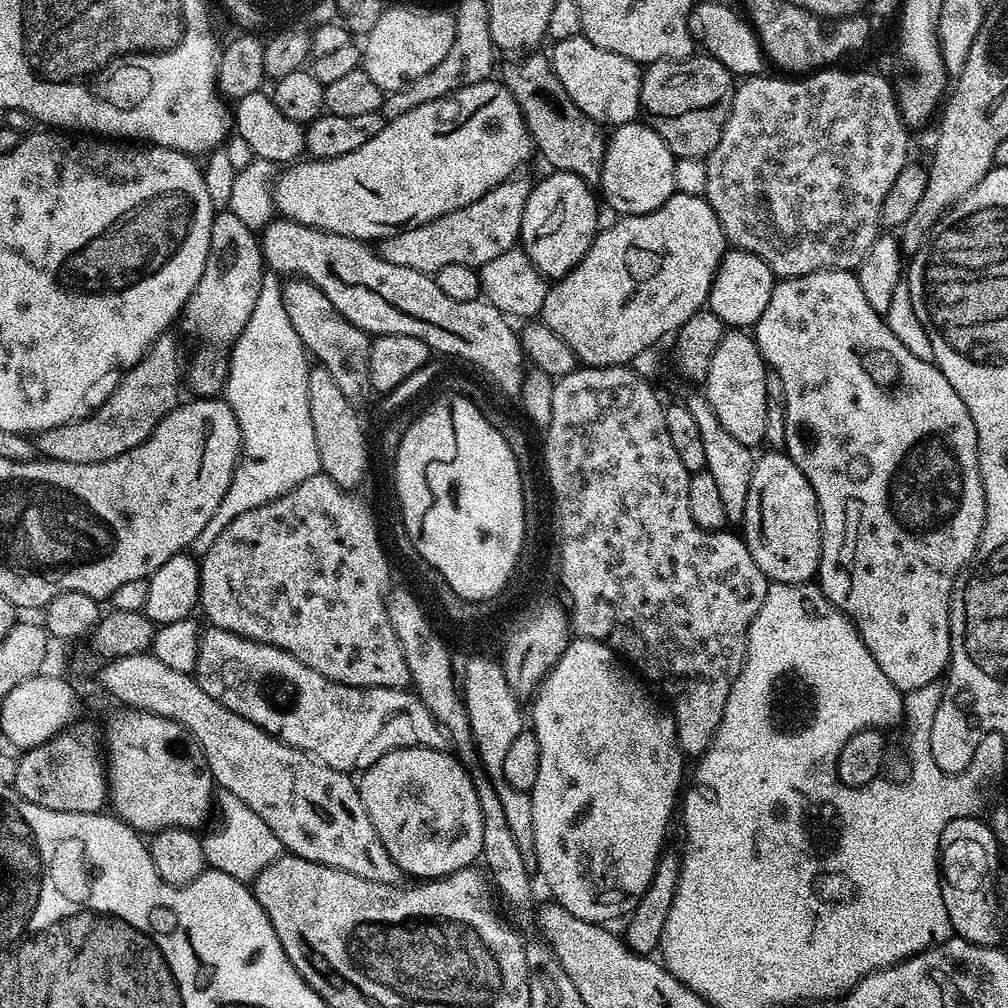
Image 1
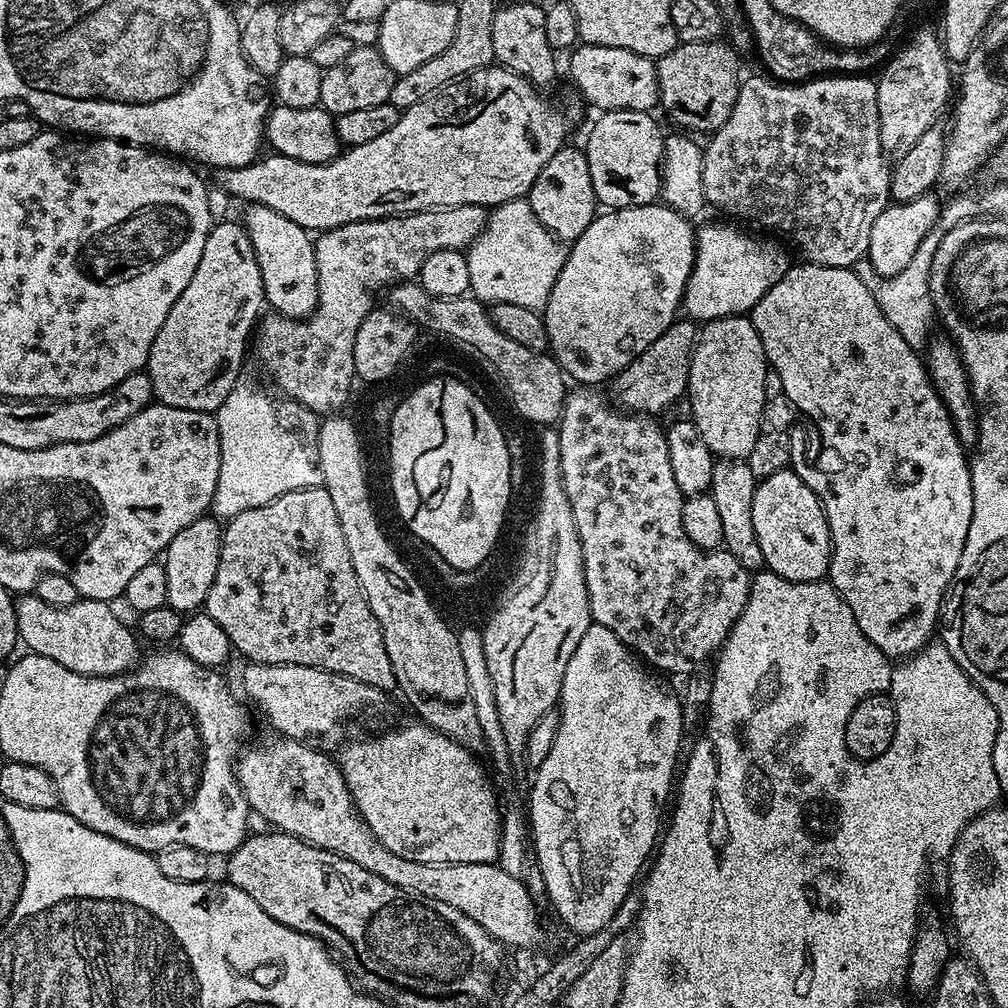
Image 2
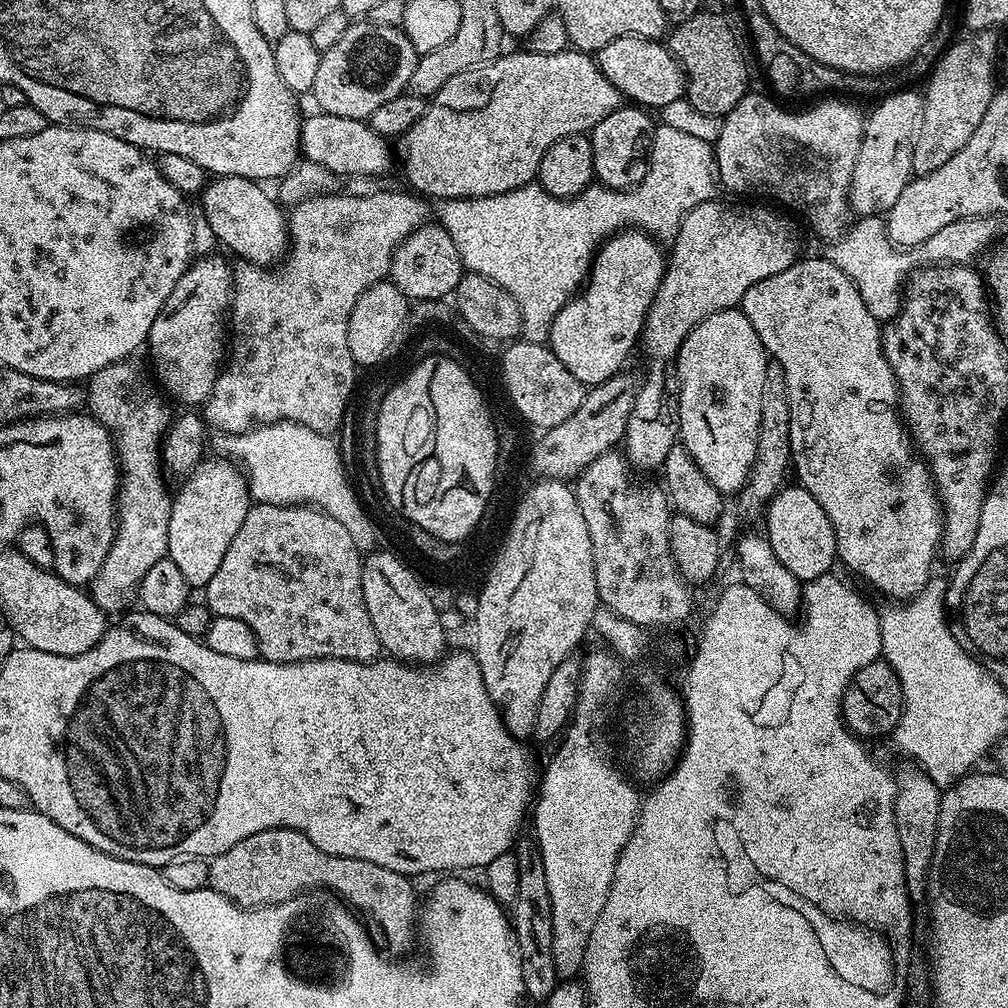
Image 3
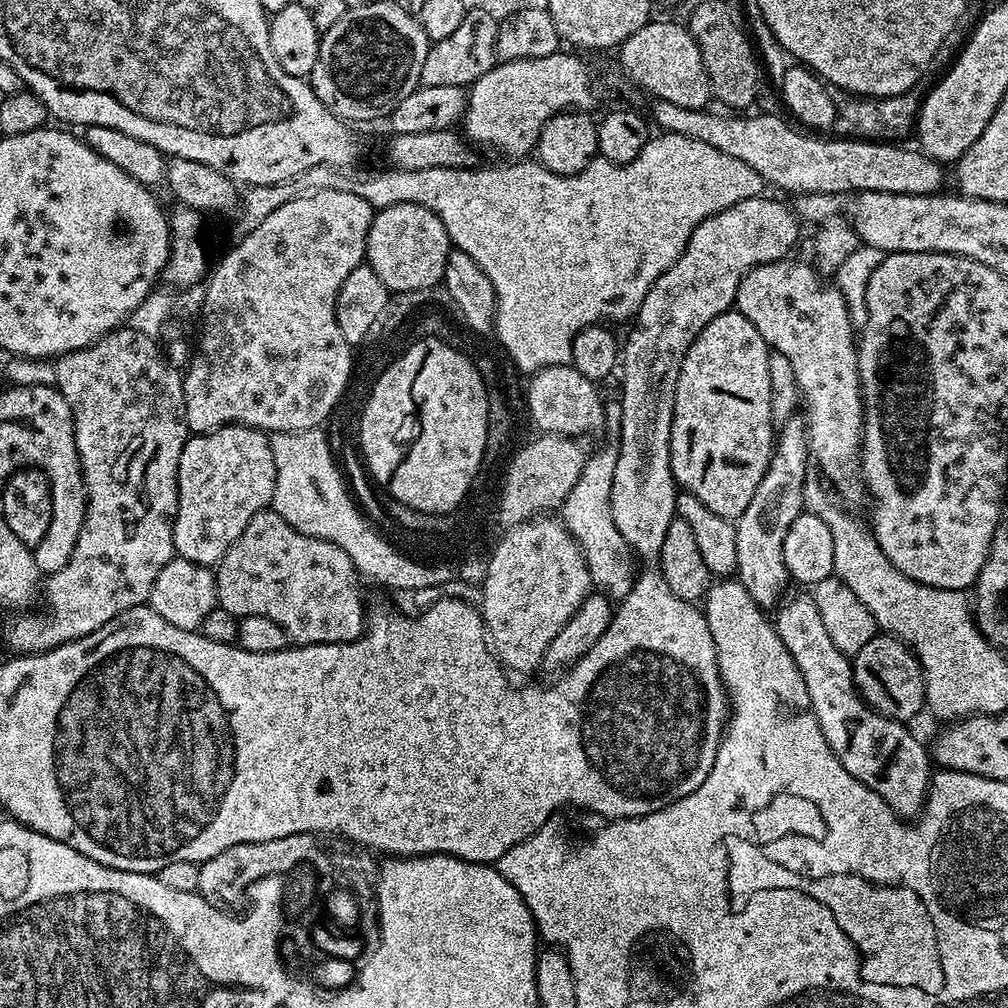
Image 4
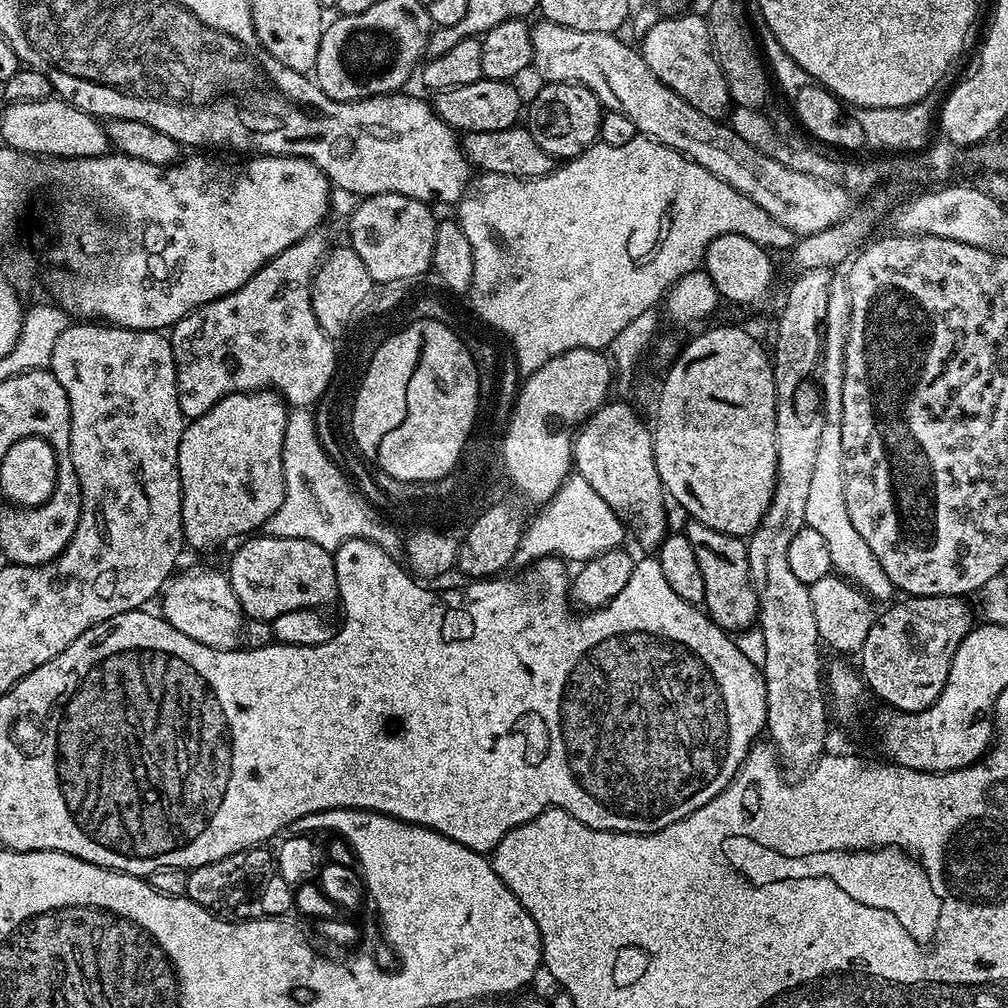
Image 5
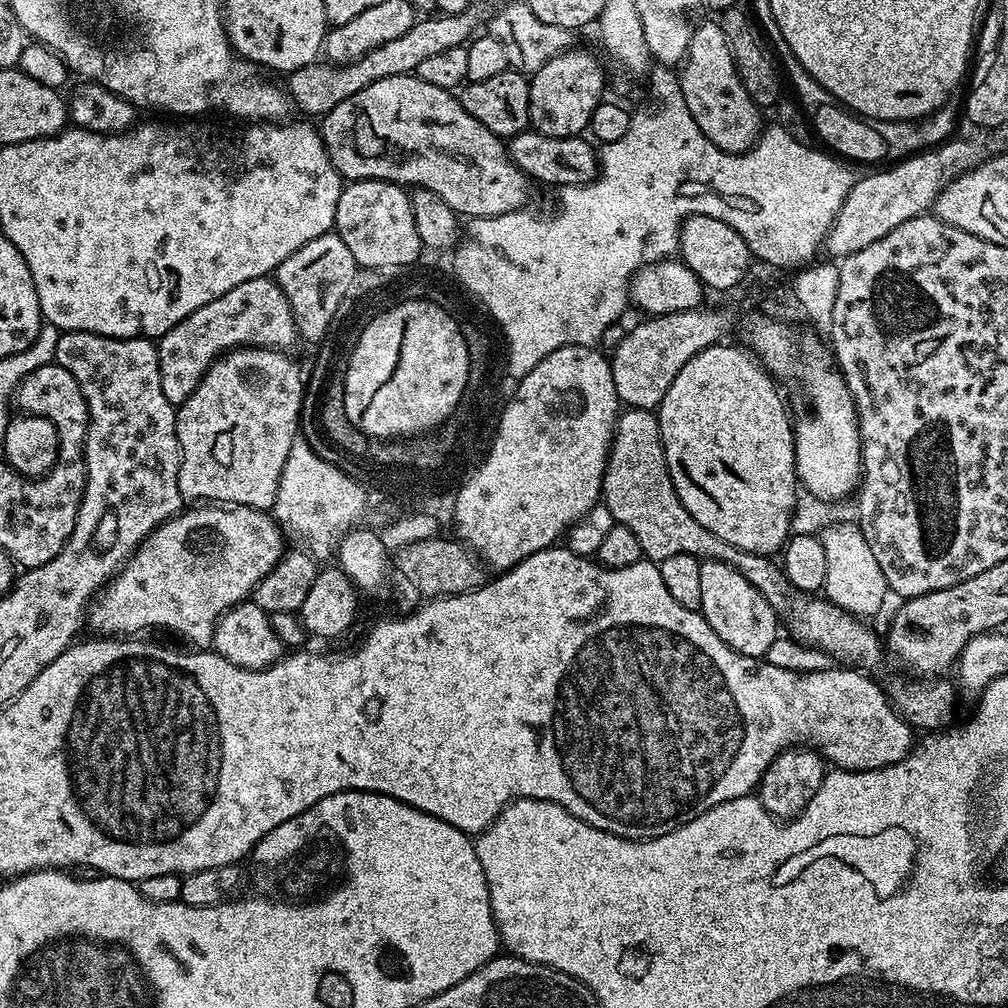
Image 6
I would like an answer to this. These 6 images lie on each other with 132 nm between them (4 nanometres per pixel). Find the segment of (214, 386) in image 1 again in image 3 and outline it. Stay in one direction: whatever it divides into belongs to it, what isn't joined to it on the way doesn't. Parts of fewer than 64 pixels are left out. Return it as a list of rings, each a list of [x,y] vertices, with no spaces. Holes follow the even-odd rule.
[[[200,258],[189,267],[154,318],[146,341],[146,352],[152,355],[150,368],[159,387],[173,401],[196,406],[210,398],[225,363],[226,321],[232,307],[232,268],[212,260]]]

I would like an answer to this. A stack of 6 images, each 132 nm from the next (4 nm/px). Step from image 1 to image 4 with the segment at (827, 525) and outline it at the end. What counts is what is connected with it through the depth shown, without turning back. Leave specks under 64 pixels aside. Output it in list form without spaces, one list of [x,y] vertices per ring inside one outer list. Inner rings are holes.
[[[792,259],[775,260],[751,268],[740,280],[734,308],[747,320],[754,322],[754,330],[762,334],[769,349],[784,354],[790,360],[796,379],[796,390],[799,392],[799,403],[802,405],[804,426],[808,430],[808,450],[811,459],[815,467],[817,464],[832,482],[834,492],[836,487],[835,495],[845,505],[856,504],[866,496],[864,482],[860,479],[860,439],[864,433],[864,400],[860,397],[860,375],[856,361],[858,340],[854,335],[848,307],[839,288],[831,283],[823,284],[820,281],[821,273],[816,271],[811,263],[803,264],[800,260]]]

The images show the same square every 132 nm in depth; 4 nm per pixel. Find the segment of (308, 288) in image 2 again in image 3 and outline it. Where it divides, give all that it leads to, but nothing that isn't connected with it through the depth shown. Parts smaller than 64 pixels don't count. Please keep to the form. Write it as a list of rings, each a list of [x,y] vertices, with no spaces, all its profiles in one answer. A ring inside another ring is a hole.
[[[217,176],[209,179],[205,184],[198,204],[204,208],[207,222],[210,229],[216,235],[221,245],[228,247],[234,255],[240,256],[241,261],[261,266],[276,266],[283,261],[289,247],[288,221],[286,212],[278,203],[277,197],[267,192],[263,183],[255,180],[247,180],[241,176]]]

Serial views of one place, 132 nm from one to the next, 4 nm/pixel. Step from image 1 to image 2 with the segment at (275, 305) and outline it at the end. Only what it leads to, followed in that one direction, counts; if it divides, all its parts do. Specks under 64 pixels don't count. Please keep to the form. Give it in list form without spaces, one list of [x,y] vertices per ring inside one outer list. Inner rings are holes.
[[[238,382],[230,394],[226,394],[226,402],[215,412],[218,422],[218,442],[220,443],[220,461],[218,462],[218,486],[214,490],[214,498],[210,509],[213,517],[227,522],[233,516],[242,514],[242,510],[250,510],[254,506],[262,506],[270,499],[268,492],[268,456],[276,464],[280,464],[276,476],[280,479],[280,488],[291,489],[292,472],[312,472],[318,468],[318,446],[316,445],[317,413],[296,400],[289,400],[283,395],[271,396],[264,388],[256,384]]]

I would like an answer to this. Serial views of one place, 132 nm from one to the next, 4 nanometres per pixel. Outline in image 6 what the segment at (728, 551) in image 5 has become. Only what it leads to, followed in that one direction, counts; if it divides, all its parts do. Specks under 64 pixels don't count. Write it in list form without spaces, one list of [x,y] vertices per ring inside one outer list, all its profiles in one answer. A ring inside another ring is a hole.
[[[705,560],[700,565],[702,570],[700,585],[702,586],[702,606],[699,613],[706,618],[710,630],[726,642],[733,652],[755,656],[767,657],[768,651],[776,644],[776,620],[778,614],[766,602],[766,598],[734,566],[721,560]]]

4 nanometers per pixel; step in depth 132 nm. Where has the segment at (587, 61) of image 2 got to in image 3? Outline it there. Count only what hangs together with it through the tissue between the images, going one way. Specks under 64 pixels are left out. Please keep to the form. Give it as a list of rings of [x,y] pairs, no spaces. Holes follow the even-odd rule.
[[[623,36],[610,42],[598,53],[602,74],[620,91],[625,101],[645,109],[668,108],[686,92],[684,69],[660,40],[644,40],[640,36]]]

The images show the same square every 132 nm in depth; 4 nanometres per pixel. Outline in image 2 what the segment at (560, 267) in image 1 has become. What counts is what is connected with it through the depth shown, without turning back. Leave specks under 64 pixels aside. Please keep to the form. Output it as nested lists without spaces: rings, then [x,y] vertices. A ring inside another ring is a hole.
[[[565,146],[558,150],[542,166],[542,174],[534,182],[527,194],[528,205],[534,210],[538,222],[547,232],[551,232],[561,242],[571,242],[578,239],[582,230],[590,226],[590,222],[598,214],[594,182],[590,182],[590,162],[586,158],[583,147]]]

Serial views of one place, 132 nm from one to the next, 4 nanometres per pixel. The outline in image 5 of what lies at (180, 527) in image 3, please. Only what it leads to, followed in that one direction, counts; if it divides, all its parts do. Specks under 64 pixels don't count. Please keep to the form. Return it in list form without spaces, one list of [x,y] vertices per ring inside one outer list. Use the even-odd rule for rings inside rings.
[[[271,390],[232,392],[185,427],[182,442],[178,446],[178,470],[182,494],[182,526],[189,549],[212,548],[231,536],[247,537],[263,529],[264,523],[275,514],[278,506],[282,506],[282,438],[286,434],[289,411],[289,405]]]

